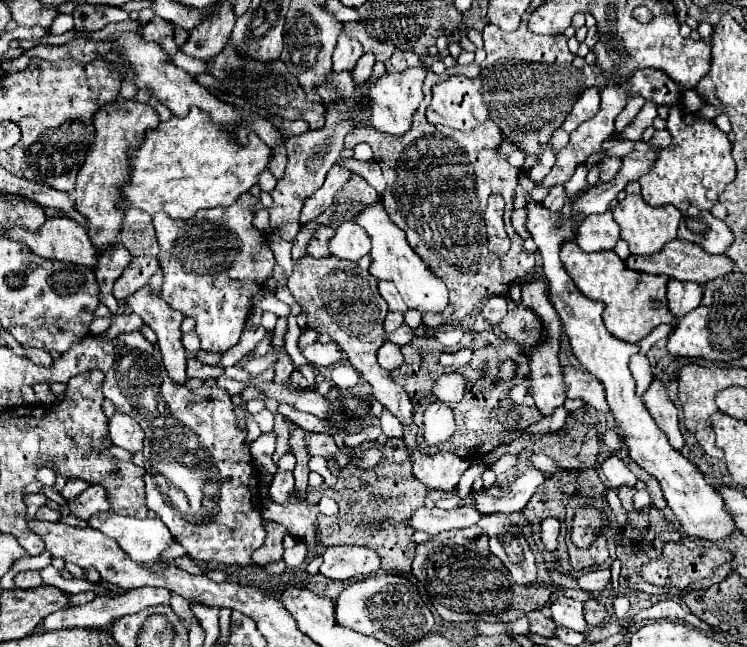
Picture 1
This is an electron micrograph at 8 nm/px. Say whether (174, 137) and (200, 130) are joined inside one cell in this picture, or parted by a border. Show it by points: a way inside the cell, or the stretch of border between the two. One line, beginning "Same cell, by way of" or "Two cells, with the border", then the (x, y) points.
Same cell, by way of (188, 142)

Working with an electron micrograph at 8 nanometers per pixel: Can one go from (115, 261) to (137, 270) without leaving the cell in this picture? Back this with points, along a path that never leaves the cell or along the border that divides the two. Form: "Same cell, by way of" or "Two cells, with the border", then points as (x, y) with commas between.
Two cells, with the border (118, 300), (114, 297), (113, 294), (114, 283), (120, 278), (120, 275), (122, 275), (124, 269), (126, 269), (126, 267), (130, 265), (133, 258)

